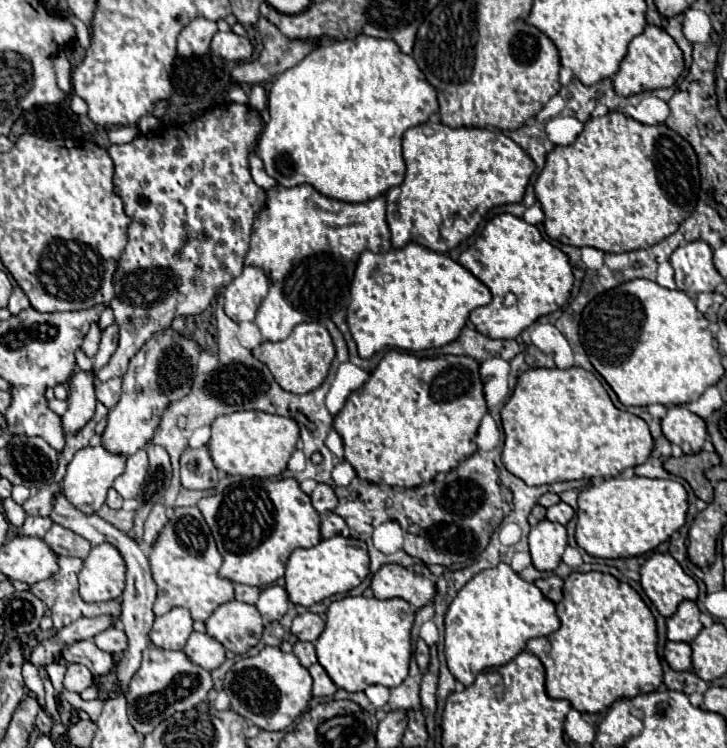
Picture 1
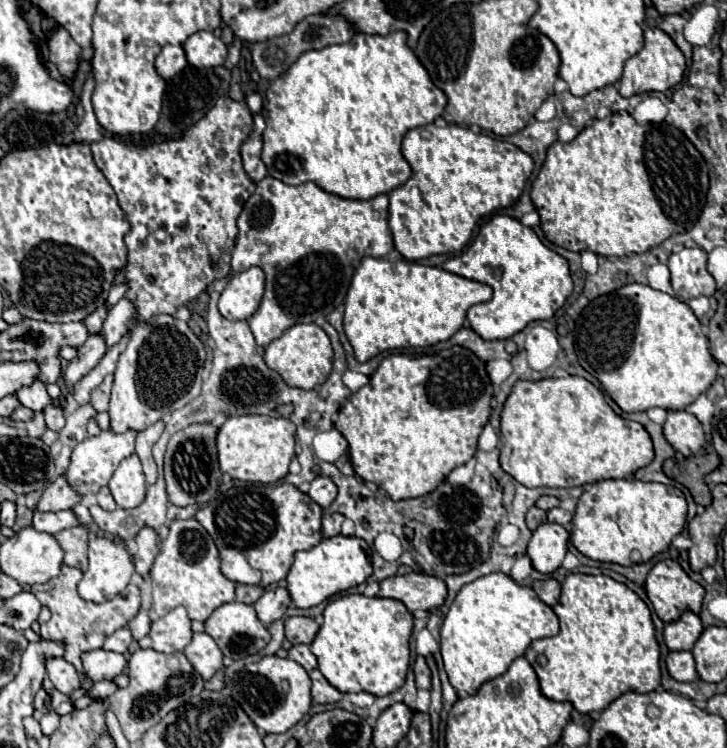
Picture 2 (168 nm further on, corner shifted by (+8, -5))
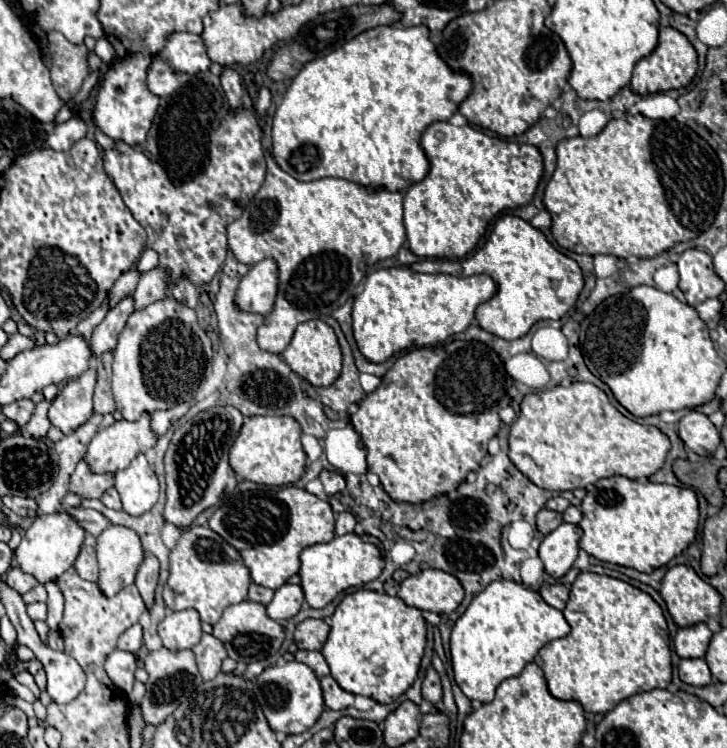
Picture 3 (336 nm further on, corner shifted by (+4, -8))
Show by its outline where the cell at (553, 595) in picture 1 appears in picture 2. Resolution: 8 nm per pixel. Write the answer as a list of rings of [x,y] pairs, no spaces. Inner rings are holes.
[[[555,579],[533,581],[531,587],[533,587],[533,591],[539,595],[539,599],[543,603],[547,603],[549,607],[555,607],[557,605],[557,601],[559,601],[559,589],[561,589],[559,581],[555,581]]]

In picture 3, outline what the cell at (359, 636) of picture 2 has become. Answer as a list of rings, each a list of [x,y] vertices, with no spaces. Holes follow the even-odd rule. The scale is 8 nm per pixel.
[[[357,590],[347,594],[335,608],[331,632],[321,654],[343,690],[391,704],[415,682],[425,644],[427,622],[419,608],[407,606],[399,596]]]

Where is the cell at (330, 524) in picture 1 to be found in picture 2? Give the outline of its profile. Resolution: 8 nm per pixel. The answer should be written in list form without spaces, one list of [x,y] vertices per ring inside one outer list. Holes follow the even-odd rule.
[[[335,513],[335,515],[329,515],[329,517],[323,517],[323,539],[339,535],[343,519],[345,519],[345,517],[343,517],[343,515],[339,515],[339,513]]]

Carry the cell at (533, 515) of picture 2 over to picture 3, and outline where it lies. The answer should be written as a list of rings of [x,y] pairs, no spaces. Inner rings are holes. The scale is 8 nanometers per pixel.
[[[543,508],[539,514],[537,514],[537,528],[539,532],[545,536],[549,532],[553,532],[559,524],[563,522],[563,516],[559,512],[553,512],[553,510],[547,510]]]

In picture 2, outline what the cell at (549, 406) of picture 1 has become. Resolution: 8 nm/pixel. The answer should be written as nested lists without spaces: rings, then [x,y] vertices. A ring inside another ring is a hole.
[[[583,377],[517,381],[501,411],[501,469],[525,487],[581,487],[603,479],[623,479],[653,461],[653,443],[649,433],[637,421],[615,415],[601,389]]]

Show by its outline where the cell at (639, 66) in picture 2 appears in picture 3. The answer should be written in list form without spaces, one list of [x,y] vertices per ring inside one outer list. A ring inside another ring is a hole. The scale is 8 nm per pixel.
[[[661,28],[657,48],[635,66],[629,86],[635,94],[641,96],[651,92],[667,92],[673,88],[685,88],[693,80],[695,72],[697,72],[697,52],[693,44],[687,40],[687,36],[675,28]]]

